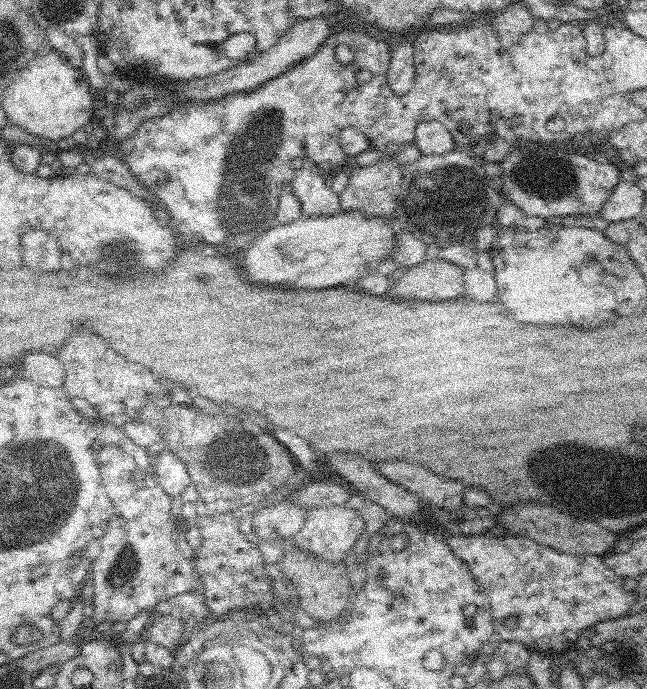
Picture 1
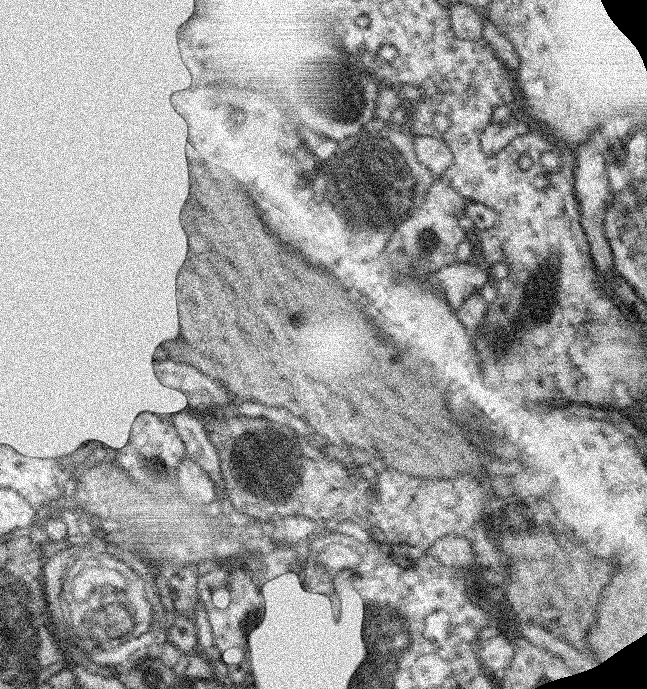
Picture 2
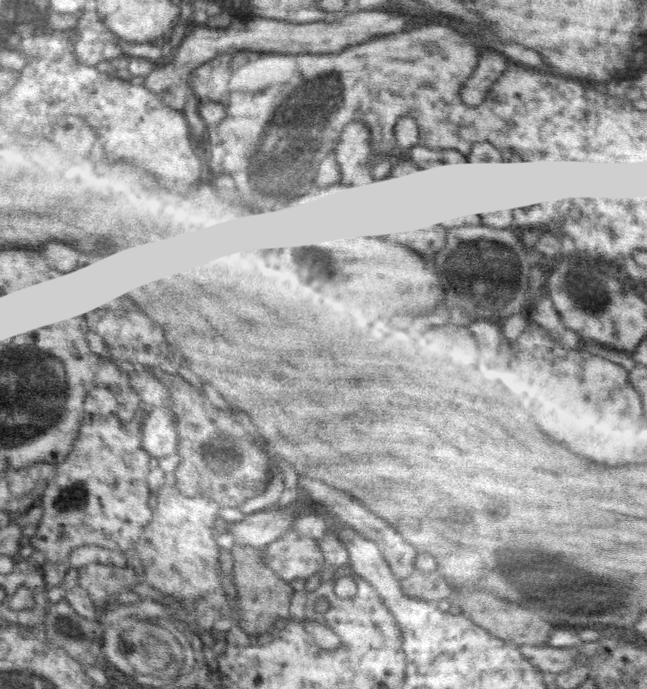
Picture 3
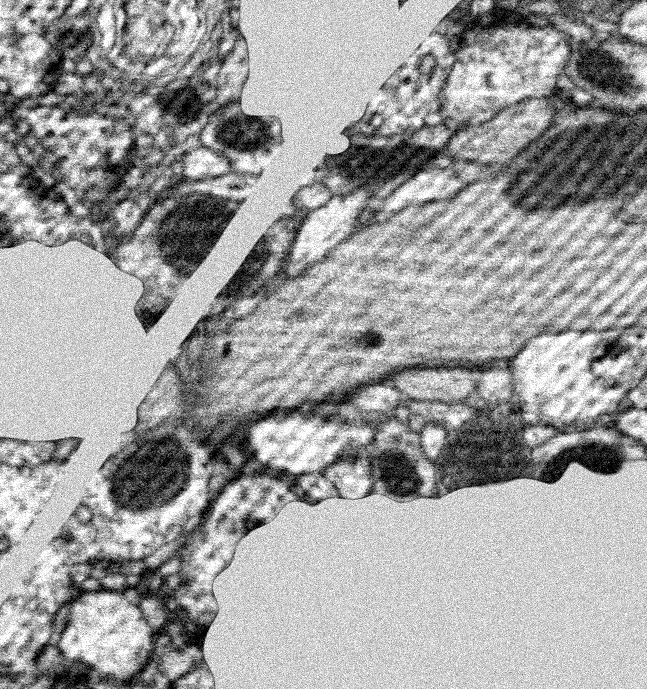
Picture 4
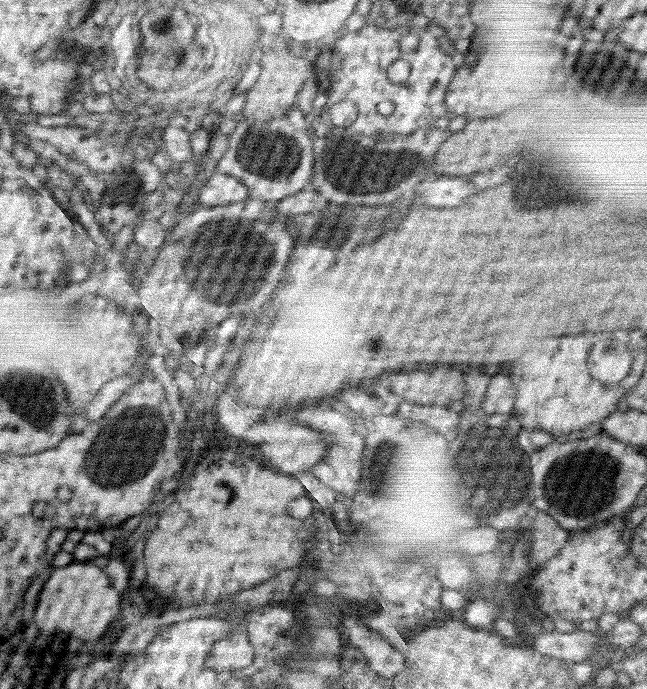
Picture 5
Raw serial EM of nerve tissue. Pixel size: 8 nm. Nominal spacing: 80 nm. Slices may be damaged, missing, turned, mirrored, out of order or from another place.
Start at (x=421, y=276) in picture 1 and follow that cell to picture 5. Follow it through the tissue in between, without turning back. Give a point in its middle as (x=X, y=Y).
(x=442, y=388)

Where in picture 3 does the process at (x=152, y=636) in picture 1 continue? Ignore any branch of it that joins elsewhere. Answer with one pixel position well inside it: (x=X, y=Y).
(x=99, y=580)

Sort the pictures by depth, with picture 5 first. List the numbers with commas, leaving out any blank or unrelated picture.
5, 4, 2, 1, 3

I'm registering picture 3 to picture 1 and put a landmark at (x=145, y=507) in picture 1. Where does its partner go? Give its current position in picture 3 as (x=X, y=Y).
(x=115, y=458)

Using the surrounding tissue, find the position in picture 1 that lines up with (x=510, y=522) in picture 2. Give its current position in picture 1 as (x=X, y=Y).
(x=34, y=314)

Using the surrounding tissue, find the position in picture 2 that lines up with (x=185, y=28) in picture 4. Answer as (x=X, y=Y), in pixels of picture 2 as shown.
(x=91, y=578)

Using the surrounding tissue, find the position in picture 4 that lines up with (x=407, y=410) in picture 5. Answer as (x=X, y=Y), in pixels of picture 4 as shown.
(x=406, y=403)

